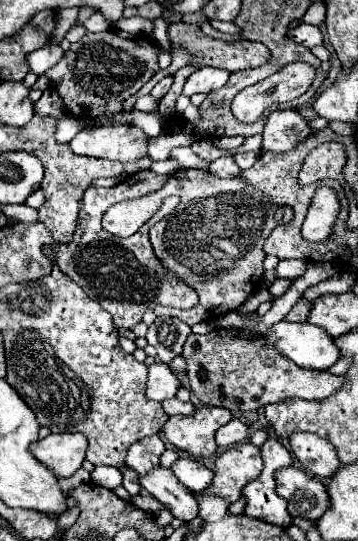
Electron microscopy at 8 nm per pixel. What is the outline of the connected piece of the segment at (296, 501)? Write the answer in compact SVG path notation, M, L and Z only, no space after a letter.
M296 465L282 467L274 473L276 493L288 501L288 513L292 517L304 517L310 521L318 521L330 505L328 493L324 485L306 475L304 469Z

